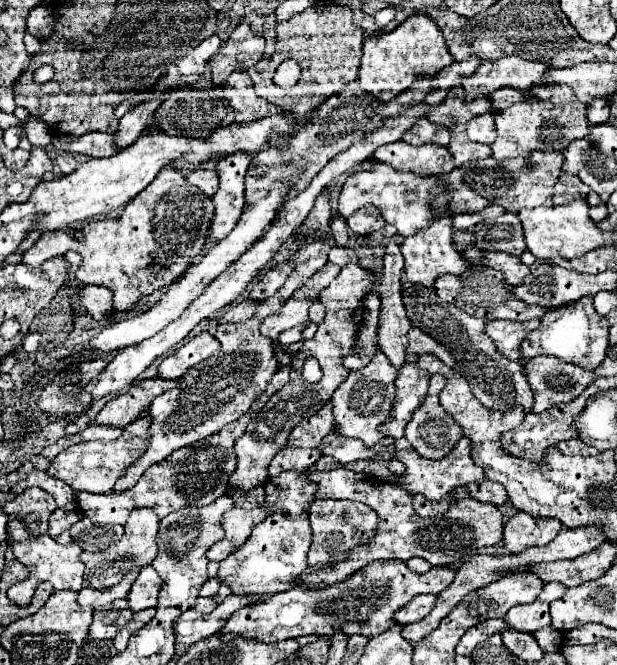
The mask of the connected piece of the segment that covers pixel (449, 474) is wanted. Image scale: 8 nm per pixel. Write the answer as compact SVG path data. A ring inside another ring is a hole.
M465 436L461 438L455 448L451 450L451 454L447 454L445 458L441 460L425 460L421 458L415 450L409 450L409 452L397 452L395 456L405 464L405 474L401 476L401 486L405 490L409 490L411 494L415 492L421 492L425 494L429 500L437 502L441 500L449 490L453 490L455 486L463 486L463 484L469 484L469 482L477 482L483 478L483 470L479 466L475 466L473 458L471 458L471 450L473 450L473 444L471 440Z

